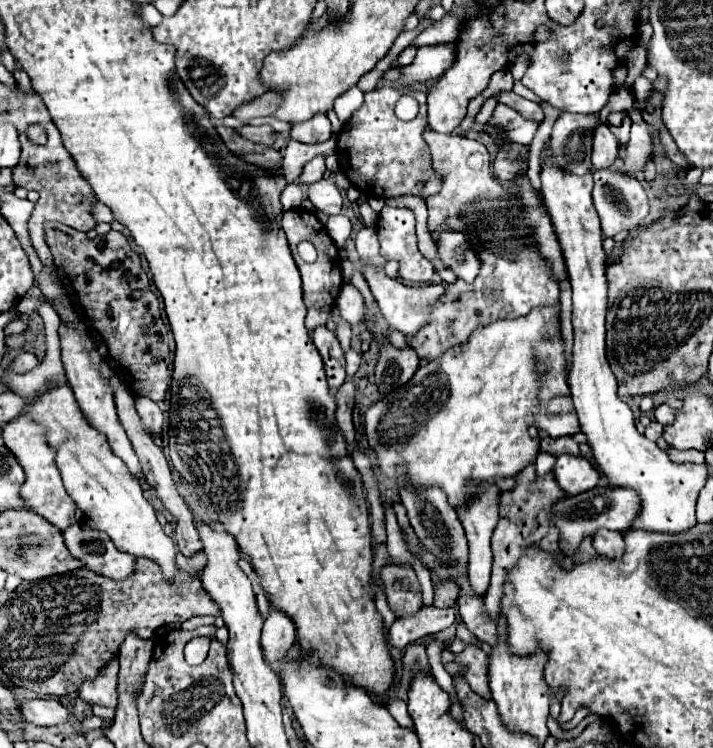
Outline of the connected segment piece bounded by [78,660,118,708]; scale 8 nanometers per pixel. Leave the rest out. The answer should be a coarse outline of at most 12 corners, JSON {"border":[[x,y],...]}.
{"border":[[118,660],[78,688],[88,704],[116,708]]}

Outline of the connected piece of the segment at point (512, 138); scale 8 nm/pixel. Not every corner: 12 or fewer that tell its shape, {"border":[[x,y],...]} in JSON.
{"border":[[506,104],[496,106],[488,124],[506,142],[528,146],[536,122]]}

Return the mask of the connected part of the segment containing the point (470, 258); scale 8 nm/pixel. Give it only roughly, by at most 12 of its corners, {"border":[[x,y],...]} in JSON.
{"border":[[442,232],[438,254],[466,282],[480,270],[464,234]]}

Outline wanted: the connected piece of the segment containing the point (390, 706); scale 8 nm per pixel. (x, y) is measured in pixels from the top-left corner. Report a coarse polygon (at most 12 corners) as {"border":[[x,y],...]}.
{"border":[[390,698],[385,706],[398,724],[414,731],[407,704]]}

